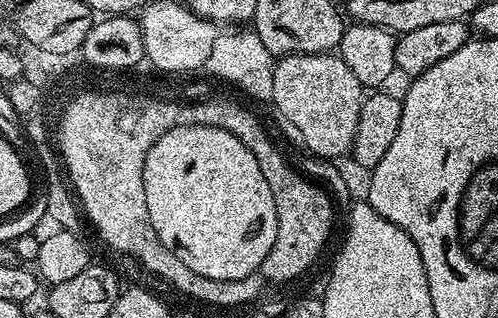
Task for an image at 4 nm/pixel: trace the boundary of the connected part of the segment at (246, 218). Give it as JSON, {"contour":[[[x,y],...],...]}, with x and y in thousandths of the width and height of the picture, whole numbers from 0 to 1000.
{"contour":[[[369,393],[329,418],[295,475],[287,601],[295,613],[295,676],[303,676],[303,714],[311,714],[319,764],[376,827],[392,865],[408,865],[422,890],[446,890],[496,877],[530,836],[556,736],[552,626],[544,626],[544,588],[528,563],[520,500],[464,412],[430,393]]]}

